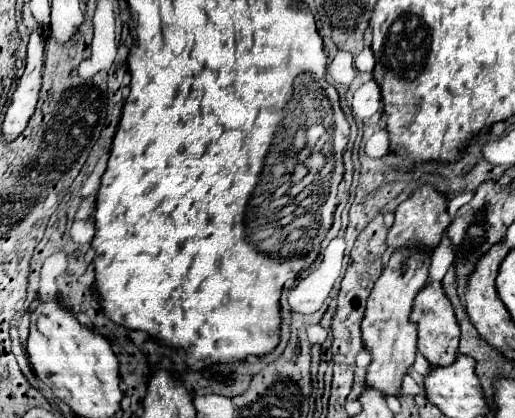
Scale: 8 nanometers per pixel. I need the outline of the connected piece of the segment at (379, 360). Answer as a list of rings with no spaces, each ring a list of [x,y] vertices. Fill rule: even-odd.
[[[424,249],[396,251],[390,257],[368,299],[366,315],[362,321],[362,343],[370,353],[366,387],[378,389],[384,397],[398,397],[402,393],[402,377],[416,359],[416,327],[410,323],[410,311],[414,297],[426,283],[430,257],[432,253]]]

